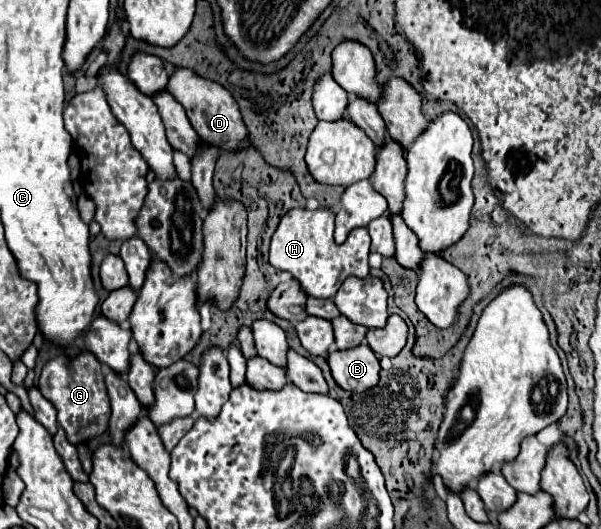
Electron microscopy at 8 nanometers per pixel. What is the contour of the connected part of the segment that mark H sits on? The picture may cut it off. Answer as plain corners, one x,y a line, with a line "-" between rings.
292,209
288,211
270,245
270,263
278,271
288,271
292,277
300,283
302,291
308,297
316,299
332,299
340,285
346,281
346,277
356,275
356,277
368,277
370,275
370,265
368,265
368,255
370,255
370,235
364,227
354,229
348,235
348,241
344,245
336,245
334,241
334,213
328,209

